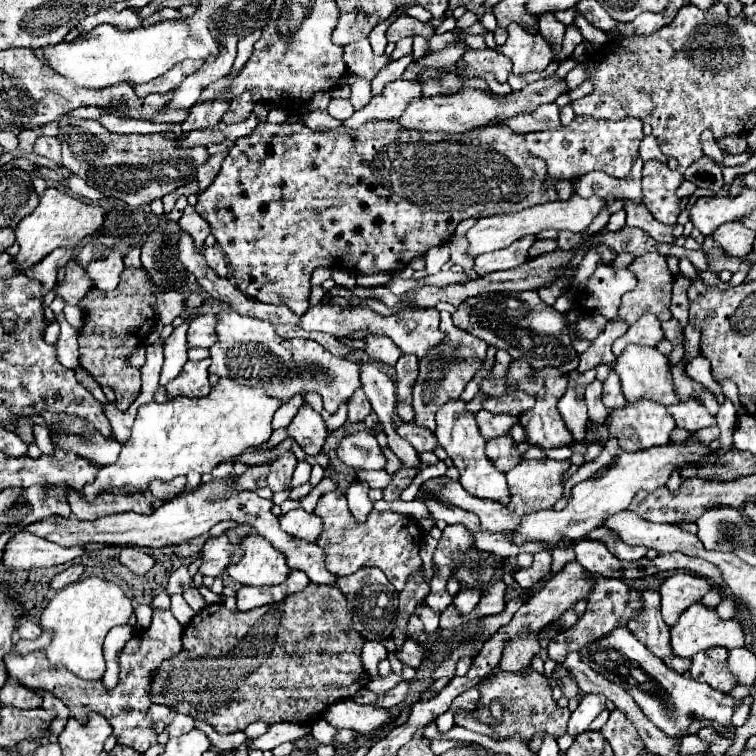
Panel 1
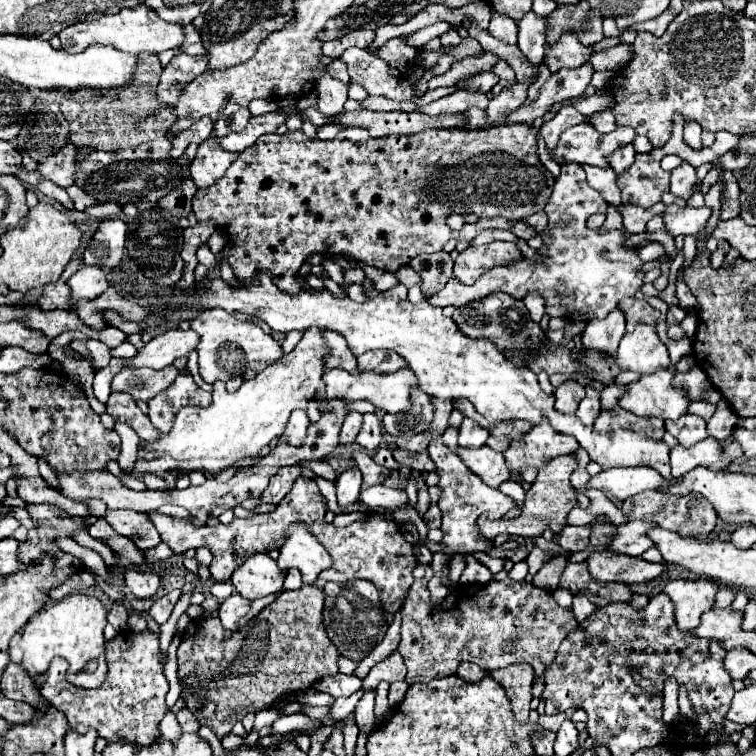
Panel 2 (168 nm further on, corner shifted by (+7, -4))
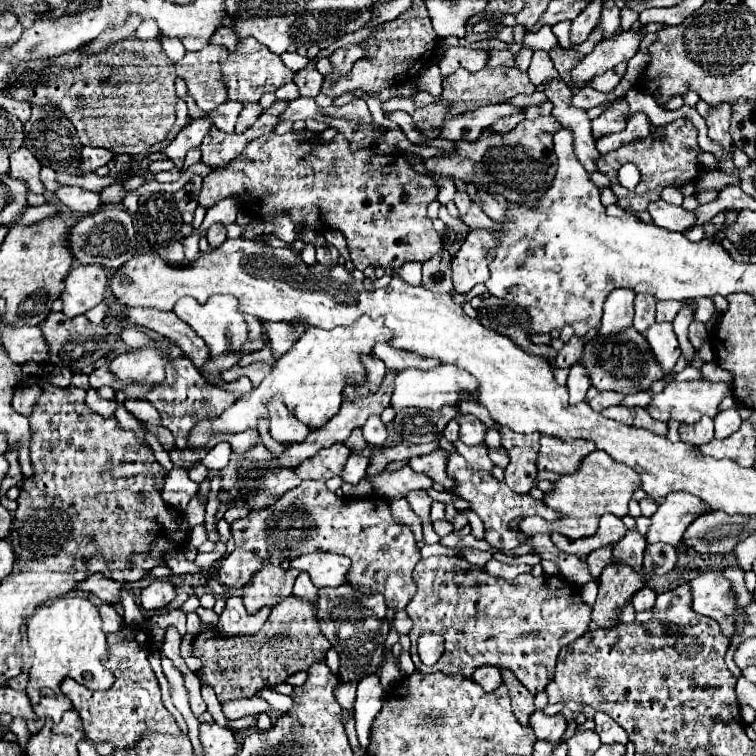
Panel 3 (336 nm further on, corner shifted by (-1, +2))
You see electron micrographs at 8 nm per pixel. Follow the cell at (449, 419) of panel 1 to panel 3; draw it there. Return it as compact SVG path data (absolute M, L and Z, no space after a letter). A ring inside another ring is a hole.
M449 452L447 454L447 474L449 478L453 478L455 482L455 488L451 494L455 494L457 498L463 498L471 504L471 510L483 520L485 524L485 540L497 548L497 550L513 550L521 540L525 540L527 536L525 534L515 534L509 530L509 522L517 516L521 518L527 518L527 516L541 516L545 520L557 520L559 514L551 508L547 508L541 500L535 500L531 498L529 494L517 494L513 490L509 490L509 486L505 482L499 482L491 472L485 472L485 470L473 470L465 458L457 452Z

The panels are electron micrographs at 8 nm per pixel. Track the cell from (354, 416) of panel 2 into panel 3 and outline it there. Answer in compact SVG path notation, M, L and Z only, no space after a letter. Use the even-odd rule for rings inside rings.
M355 428L355 430L351 432L351 436L345 440L345 446L351 448L351 452L361 452L363 448L367 448L367 442L365 442L365 438L363 438L361 428Z

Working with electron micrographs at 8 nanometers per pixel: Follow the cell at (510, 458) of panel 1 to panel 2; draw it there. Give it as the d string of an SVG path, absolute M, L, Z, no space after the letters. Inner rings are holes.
M481 446L477 450L457 448L457 456L465 462L465 466L477 474L487 486L497 488L501 482L509 480L509 470L505 466L505 458L501 452L495 452L487 446Z

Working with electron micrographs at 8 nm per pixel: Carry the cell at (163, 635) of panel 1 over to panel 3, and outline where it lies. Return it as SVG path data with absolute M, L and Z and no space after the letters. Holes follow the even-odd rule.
M127 626L107 636L109 650L115 650L115 668L113 668L115 684L109 690L89 690L73 682L71 678L65 678L61 682L61 692L73 702L73 708L81 716L87 738L95 744L107 740L115 748L121 748L127 744L133 746L133 742L137 742L147 732L155 732L155 730L169 734L181 732L175 718L161 700L161 688L147 658L149 644L137 642L135 638L149 638L149 636L143 630L127 628Z

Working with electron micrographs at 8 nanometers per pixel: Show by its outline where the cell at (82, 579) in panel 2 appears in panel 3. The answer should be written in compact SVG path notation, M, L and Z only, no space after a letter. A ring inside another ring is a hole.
M91 574L85 582L77 584L77 590L89 590L95 596L99 596L103 602L109 602L109 604L119 602L119 588L121 588L119 582L113 582L105 578L103 574Z

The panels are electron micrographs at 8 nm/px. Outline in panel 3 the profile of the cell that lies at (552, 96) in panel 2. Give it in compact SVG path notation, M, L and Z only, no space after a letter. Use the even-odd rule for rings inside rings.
M621 32L613 38L601 40L591 54L587 54L573 70L571 70L571 82L573 84L587 84L595 76L613 70L619 62L627 62L635 56L641 42L639 32Z

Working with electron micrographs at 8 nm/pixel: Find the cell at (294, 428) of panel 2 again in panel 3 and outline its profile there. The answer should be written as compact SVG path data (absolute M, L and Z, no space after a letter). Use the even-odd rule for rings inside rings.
M273 398L267 406L269 406L269 412L271 412L271 430L269 432L277 442L283 442L283 444L301 442L311 432L311 428L301 424L301 420L297 420L283 406L283 402L279 398Z

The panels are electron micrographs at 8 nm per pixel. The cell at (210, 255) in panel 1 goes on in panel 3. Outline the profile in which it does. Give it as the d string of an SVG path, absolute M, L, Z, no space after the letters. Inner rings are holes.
M213 224L213 226L207 230L207 240L209 240L209 246L211 246L211 248L221 246L221 244L227 240L227 236L225 236L225 226L223 226L223 224Z

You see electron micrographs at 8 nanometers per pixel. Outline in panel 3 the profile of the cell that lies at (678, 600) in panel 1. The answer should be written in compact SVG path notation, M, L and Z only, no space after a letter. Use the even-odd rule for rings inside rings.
M721 570L705 572L689 582L693 594L693 612L713 618L721 624L725 636L733 636L735 620L733 612L737 610L731 582L723 576Z

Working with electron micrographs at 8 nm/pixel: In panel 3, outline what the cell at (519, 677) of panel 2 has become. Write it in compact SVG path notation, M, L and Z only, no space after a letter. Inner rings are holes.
M501 670L501 676L503 676L503 684L509 688L513 714L517 716L519 724L529 724L529 718L535 712L535 704L533 704L535 696L529 694L529 690L525 690L525 686L521 686L521 682L517 682L517 678L511 670Z

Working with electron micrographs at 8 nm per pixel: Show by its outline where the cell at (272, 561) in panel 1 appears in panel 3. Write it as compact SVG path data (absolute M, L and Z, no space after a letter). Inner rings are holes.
M267 562L257 574L253 574L249 586L243 586L243 604L249 614L257 612L263 606L275 606L283 598L293 594L293 582L299 576L299 570L283 570L279 564Z

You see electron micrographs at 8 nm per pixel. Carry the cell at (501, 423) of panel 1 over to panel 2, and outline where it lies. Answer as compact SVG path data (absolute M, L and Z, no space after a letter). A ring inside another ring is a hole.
M463 418L461 426L459 426L459 446L481 448L487 438L489 438L489 432L485 428L477 426L471 418Z

